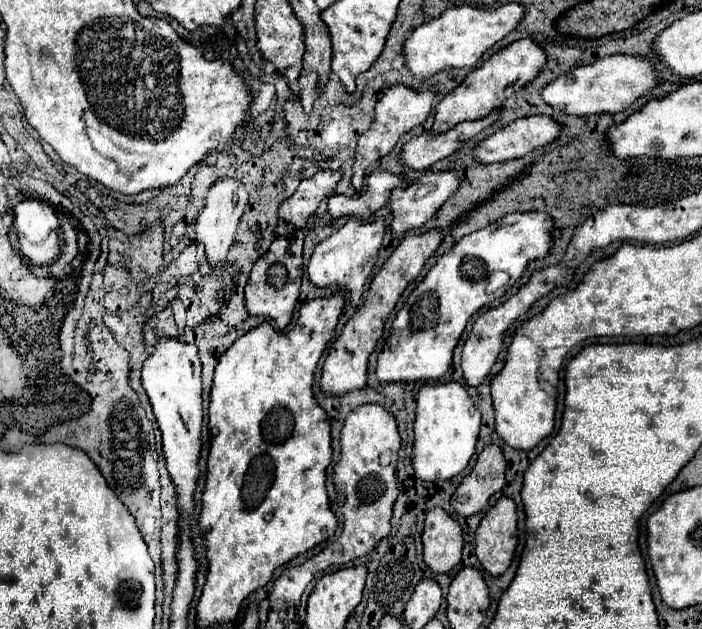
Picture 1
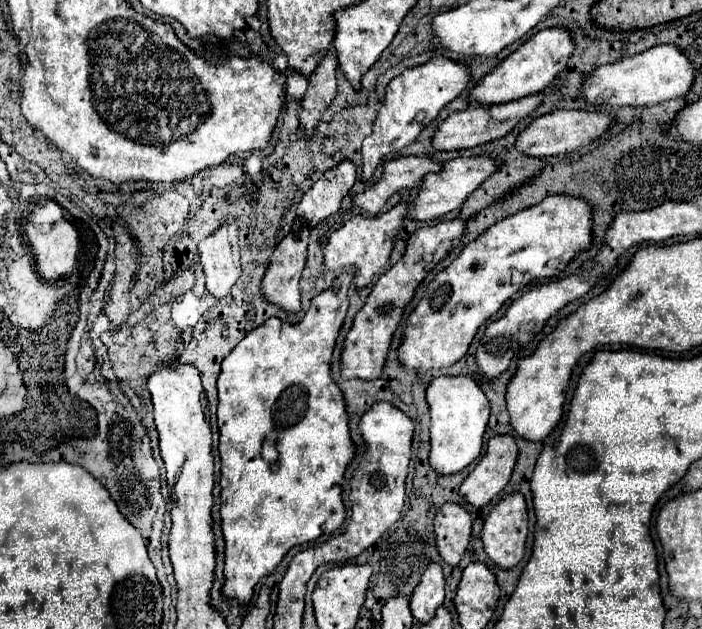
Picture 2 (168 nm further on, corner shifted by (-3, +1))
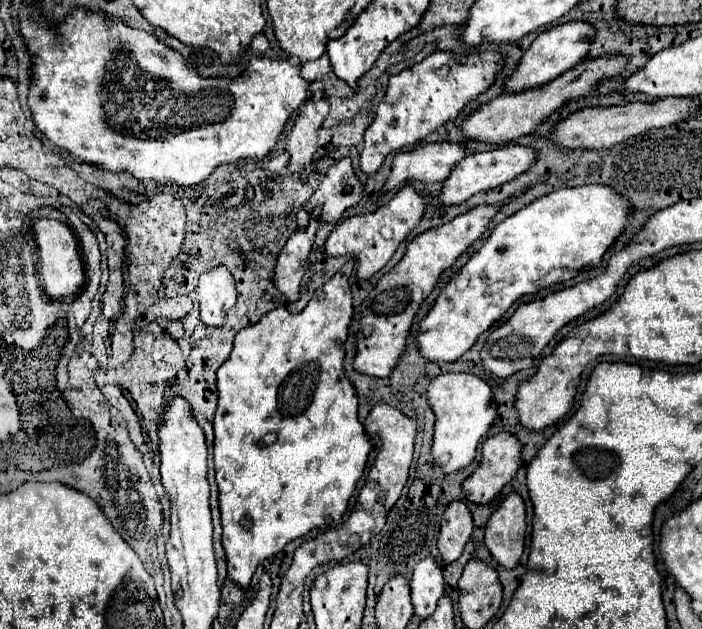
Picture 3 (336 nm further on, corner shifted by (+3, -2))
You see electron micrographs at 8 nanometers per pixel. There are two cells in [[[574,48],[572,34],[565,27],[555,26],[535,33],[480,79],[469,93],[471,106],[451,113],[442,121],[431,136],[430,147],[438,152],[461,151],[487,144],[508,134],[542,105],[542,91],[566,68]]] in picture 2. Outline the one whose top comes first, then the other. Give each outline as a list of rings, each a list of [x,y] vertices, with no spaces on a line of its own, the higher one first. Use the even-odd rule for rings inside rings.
[[[555,26],[538,31],[480,79],[469,93],[471,105],[490,107],[490,105],[509,103],[544,91],[545,87],[566,68],[574,48],[572,34],[566,31],[565,27]]]
[[[542,92],[528,95],[509,103],[490,105],[490,107],[471,105],[463,111],[451,113],[447,119],[437,126],[435,134],[430,139],[430,147],[433,151],[461,151],[477,147],[477,145],[487,144],[496,139],[500,139],[505,134],[513,130],[524,118],[530,116],[542,105],[544,95]]]

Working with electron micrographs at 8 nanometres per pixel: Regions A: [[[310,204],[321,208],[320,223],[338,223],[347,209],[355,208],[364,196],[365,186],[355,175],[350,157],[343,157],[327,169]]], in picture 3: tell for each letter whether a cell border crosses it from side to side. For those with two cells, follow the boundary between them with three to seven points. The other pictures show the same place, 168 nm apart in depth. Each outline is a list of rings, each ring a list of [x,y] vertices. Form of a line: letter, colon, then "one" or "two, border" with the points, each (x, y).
A: one

